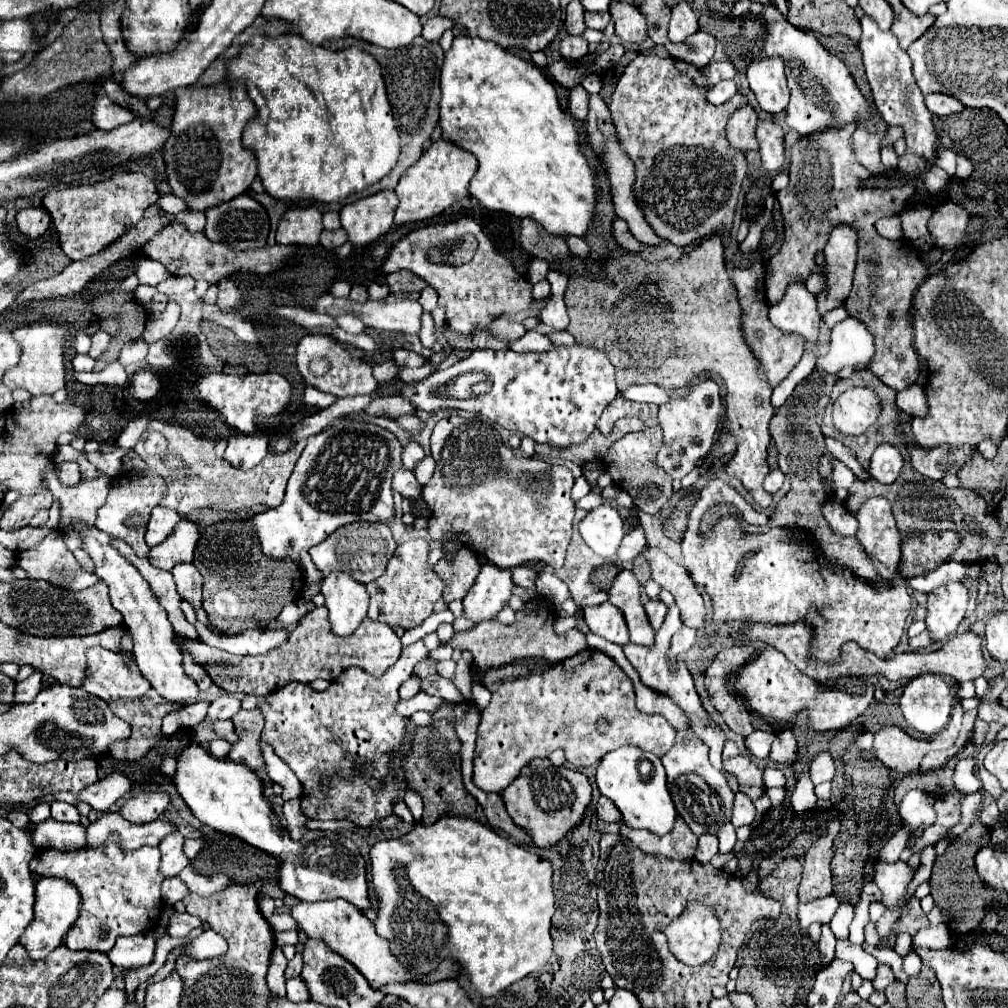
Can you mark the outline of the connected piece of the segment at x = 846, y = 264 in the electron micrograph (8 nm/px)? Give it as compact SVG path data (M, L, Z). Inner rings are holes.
M847 225L835 227L831 231L827 247L823 249L823 255L825 255L825 265L821 271L825 275L827 291L817 293L817 309L821 317L827 311L843 305L851 291L855 255L857 255L857 233Z

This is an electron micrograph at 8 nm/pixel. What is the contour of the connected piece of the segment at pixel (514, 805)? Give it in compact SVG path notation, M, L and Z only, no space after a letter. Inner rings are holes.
M537 757L521 769L517 779L501 793L501 797L513 823L531 837L535 847L543 849L555 845L567 835L567 831L571 831L571 827L579 825L591 801L591 785L583 773L555 767L547 757Z

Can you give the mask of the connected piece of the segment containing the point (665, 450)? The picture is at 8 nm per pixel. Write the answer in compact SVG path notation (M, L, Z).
M701 379L693 391L683 399L671 399L659 407L659 425L663 429L665 443L657 455L659 467L673 479L683 479L701 459L707 457L715 439L717 425L721 425L723 403L719 397L719 387L711 379Z

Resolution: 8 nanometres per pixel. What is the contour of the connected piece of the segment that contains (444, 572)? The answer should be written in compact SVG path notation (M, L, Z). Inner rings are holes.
M459 549L453 557L443 557L433 567L433 571L445 581L445 589L443 589L445 605L455 599L463 599L467 595L479 567L481 563L477 555L469 549Z

